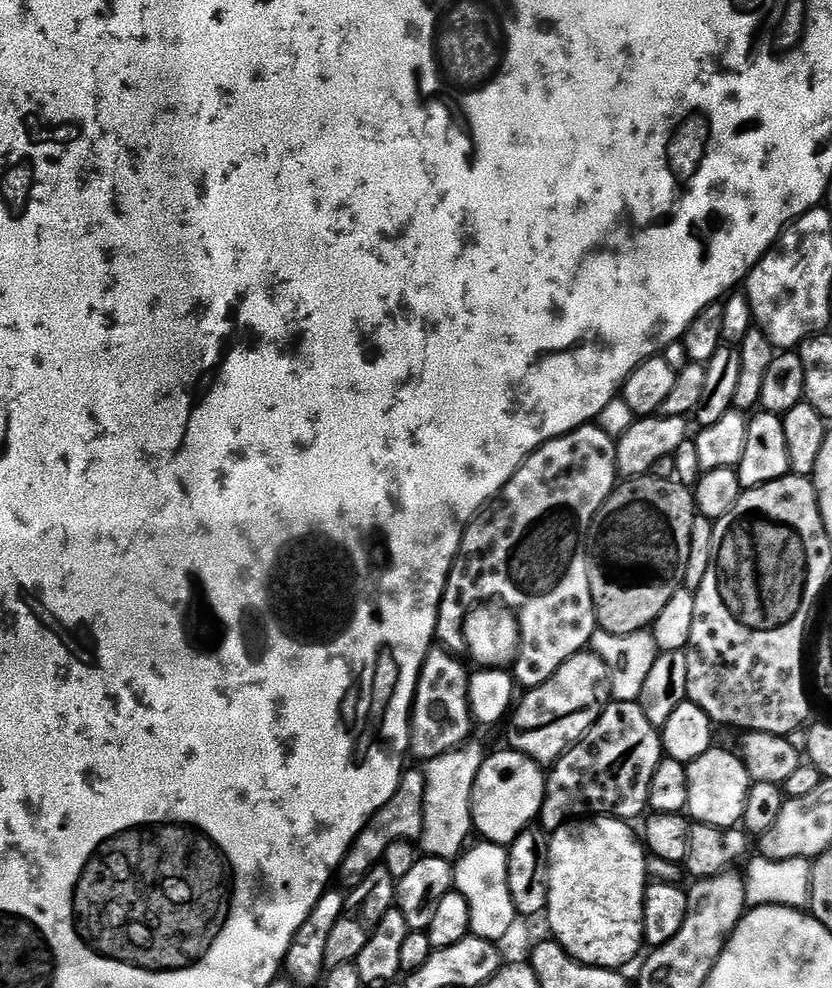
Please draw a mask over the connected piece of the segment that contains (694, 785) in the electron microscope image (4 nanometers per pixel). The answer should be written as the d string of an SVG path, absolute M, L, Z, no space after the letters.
M713 746L702 754L702 758L694 758L687 764L688 773L688 807L687 815L695 823L719 828L735 828L743 821L746 810L747 794L752 788L753 781L746 766L735 751L727 752L720 746Z

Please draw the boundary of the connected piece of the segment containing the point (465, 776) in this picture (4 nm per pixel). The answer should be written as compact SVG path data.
M465 743L438 758L423 765L426 794L424 795L424 813L422 814L422 834L418 848L423 855L455 861L469 843L468 835L473 835L472 827L472 791L482 766L486 749L480 744Z

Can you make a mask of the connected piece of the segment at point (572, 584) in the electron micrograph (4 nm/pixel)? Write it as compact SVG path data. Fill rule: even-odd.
M595 423L583 424L565 436L548 440L529 454L524 464L506 482L499 496L488 501L464 531L464 540L452 563L444 593L440 599L440 613L436 619L439 643L453 654L465 651L464 617L469 607L468 572L472 588L484 602L499 598L516 614L520 624L520 651L514 672L525 689L542 686L566 663L591 645L592 635L598 630L596 611L590 594L590 570L586 537L600 508L610 498L618 483L616 440Z

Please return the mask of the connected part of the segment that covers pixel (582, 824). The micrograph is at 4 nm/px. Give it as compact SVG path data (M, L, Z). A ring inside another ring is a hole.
M593 815L591 818L580 818L575 822L564 824L551 833L548 842L548 907L546 917L548 916L548 928L555 941L561 945L580 964L587 964L590 967L609 968L620 970L623 964L628 964L636 955L640 948L645 947L644 943L644 889L650 883L648 874L648 856L642 843L641 837L632 833L633 825L627 820L618 820L615 816Z

